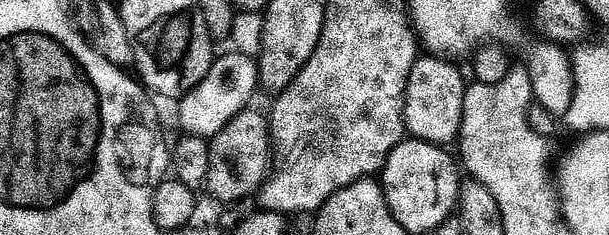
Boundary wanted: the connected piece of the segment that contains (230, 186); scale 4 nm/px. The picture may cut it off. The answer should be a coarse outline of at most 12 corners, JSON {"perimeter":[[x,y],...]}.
{"perimeter":[[241,111],[209,140],[204,183],[234,203],[265,182],[265,114]]}

